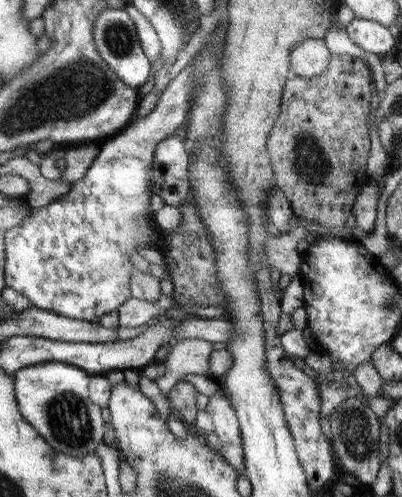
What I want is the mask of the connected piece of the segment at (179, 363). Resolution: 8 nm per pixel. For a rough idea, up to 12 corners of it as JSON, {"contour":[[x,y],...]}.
{"contour":[[204,339],[171,345],[166,374],[155,379],[163,395],[186,374],[214,378],[213,345]]}

